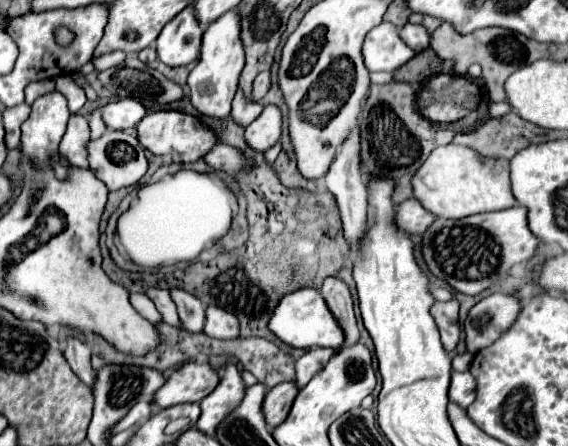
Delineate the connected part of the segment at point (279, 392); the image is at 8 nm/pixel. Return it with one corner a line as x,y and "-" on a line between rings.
283,382
279,386
273,386
267,392
265,402
263,402
263,412
265,412
269,430
273,430
275,426
279,426
287,420
295,394
299,394
299,386
295,386
295,382

